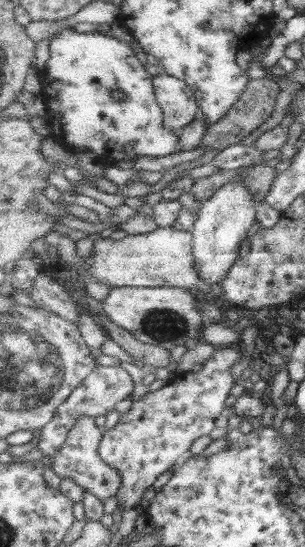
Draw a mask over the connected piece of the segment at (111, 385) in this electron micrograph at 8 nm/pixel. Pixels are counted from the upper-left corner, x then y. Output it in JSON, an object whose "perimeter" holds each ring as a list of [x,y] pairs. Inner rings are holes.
{"perimeter":[[[101,366],[97,367],[86,377],[86,380],[74,390],[73,394],[65,403],[58,407],[53,419],[41,430],[38,447],[45,456],[52,457],[66,442],[69,432],[75,427],[75,422],[82,417],[89,416],[93,419],[96,416],[104,416],[116,408],[116,404],[124,398],[128,398],[134,392],[134,382],[130,374],[122,366]]]}

